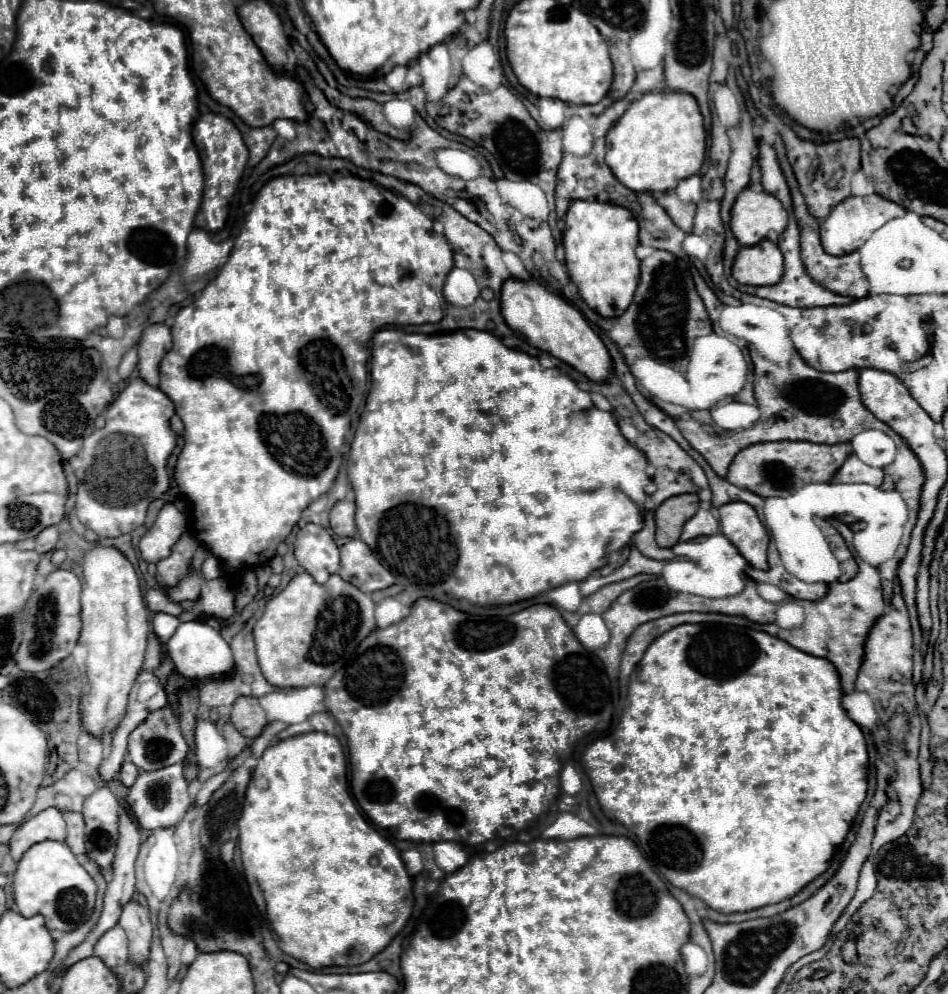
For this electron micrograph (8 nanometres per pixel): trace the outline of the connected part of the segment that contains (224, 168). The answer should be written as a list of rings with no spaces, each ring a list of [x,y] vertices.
[[[207,113],[195,123],[193,141],[197,145],[197,151],[203,163],[203,173],[205,173],[205,193],[203,193],[201,209],[195,217],[195,227],[205,229],[209,233],[217,233],[223,229],[227,221],[229,199],[235,193],[235,187],[243,175],[245,163],[249,159],[249,151],[241,139],[239,129],[227,117],[215,115],[215,113]]]

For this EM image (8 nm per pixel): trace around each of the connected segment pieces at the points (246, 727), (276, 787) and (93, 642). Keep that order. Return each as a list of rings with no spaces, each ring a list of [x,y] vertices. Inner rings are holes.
[[[239,697],[233,703],[231,723],[241,735],[245,735],[247,739],[255,739],[267,725],[267,717],[255,697]]]
[[[303,733],[303,735],[295,735],[289,737],[285,741],[279,741],[271,747],[265,749],[265,753],[261,755],[255,771],[253,771],[253,779],[247,787],[245,793],[245,805],[243,805],[243,813],[241,819],[237,823],[239,827],[239,847],[241,847],[241,859],[243,872],[249,885],[251,896],[257,906],[258,911],[265,920],[267,920],[270,929],[275,933],[277,945],[283,953],[307,963],[313,969],[321,969],[321,967],[331,967],[331,965],[361,965],[365,961],[369,961],[371,957],[375,957],[377,953],[381,953],[391,939],[405,927],[407,919],[411,917],[413,911],[413,883],[411,877],[405,869],[405,863],[397,851],[397,847],[393,843],[389,843],[385,837],[381,837],[375,827],[361,815],[361,811],[357,809],[349,787],[347,787],[347,763],[345,763],[345,755],[341,749],[341,743],[337,737],[329,735],[329,733]]]
[[[99,545],[89,549],[83,557],[83,577],[83,629],[79,643],[87,649],[85,665],[91,689],[81,699],[81,721],[89,733],[103,735],[107,729],[117,727],[125,715],[127,695],[141,671],[151,627],[137,571],[117,547]]]

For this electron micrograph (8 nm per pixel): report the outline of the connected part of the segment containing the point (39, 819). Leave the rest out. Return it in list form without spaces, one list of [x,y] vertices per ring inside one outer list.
[[[45,809],[39,815],[23,821],[11,837],[11,843],[9,843],[11,857],[19,861],[31,845],[45,839],[55,839],[55,841],[65,839],[65,821],[59,809]]]

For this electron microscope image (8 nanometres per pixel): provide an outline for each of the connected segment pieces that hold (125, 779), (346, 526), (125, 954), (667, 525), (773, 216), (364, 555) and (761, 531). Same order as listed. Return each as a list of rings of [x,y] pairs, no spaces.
[[[125,761],[123,767],[121,767],[121,783],[127,785],[127,787],[131,787],[135,783],[137,775],[139,775],[139,769],[131,761]]]
[[[337,501],[329,513],[329,523],[335,535],[339,537],[355,537],[355,503],[353,501]]]
[[[115,925],[113,929],[109,929],[95,945],[93,955],[101,957],[107,967],[115,969],[115,967],[125,967],[129,963],[129,951],[127,951],[127,935],[125,931]]]
[[[677,495],[667,499],[657,511],[657,543],[659,547],[673,547],[679,541],[683,525],[699,509],[697,495]]]
[[[745,187],[737,195],[737,199],[731,207],[731,231],[743,247],[759,243],[761,239],[767,237],[769,231],[781,233],[785,229],[785,225],[787,225],[787,213],[785,213],[783,205],[767,191],[751,191],[749,187]]]
[[[351,539],[341,545],[339,575],[365,593],[395,585],[393,573],[373,557],[373,551],[361,539]]]
[[[733,501],[719,507],[721,533],[733,541],[739,553],[755,569],[767,569],[767,545],[769,535],[759,521],[755,509],[747,503]]]

